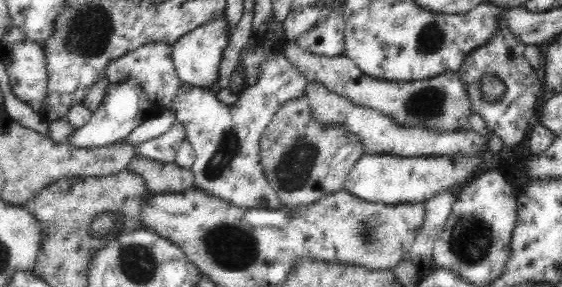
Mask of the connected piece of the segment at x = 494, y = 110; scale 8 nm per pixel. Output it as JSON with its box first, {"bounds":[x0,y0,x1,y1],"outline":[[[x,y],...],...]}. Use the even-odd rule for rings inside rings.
{"bounds":[458,29,541,146],"outline":[[[500,29],[491,41],[473,50],[464,60],[458,71],[459,78],[466,86],[471,102],[471,110],[477,116],[481,116],[486,126],[493,131],[504,144],[515,146],[525,140],[529,122],[535,116],[535,106],[541,94],[541,82],[528,61],[524,58],[526,46],[521,43],[511,31]],[[483,75],[495,75],[505,83],[505,96],[502,100],[489,103],[481,95],[479,79]]]}

